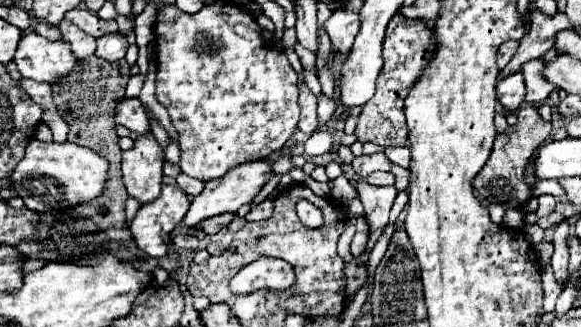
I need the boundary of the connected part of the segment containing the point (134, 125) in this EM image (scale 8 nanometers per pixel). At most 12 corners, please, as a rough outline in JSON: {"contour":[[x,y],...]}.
{"contour":[[125,98],[117,108],[117,124],[137,136],[151,132],[147,110],[139,98]]}

